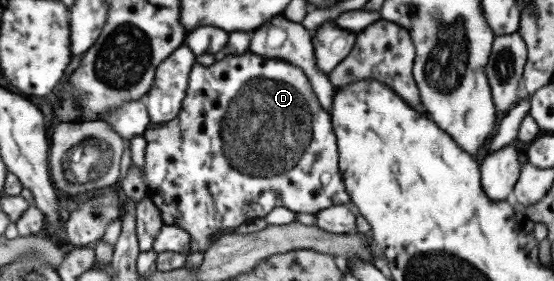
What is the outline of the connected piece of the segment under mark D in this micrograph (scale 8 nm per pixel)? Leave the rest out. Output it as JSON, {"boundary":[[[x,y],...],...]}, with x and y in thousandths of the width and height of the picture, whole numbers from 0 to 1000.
{"boundary":[[[448,178],[435,196],[408,189],[403,210],[379,235],[368,235],[363,221],[356,221],[348,235],[338,338],[330,356],[321,416],[292,441],[271,441],[258,484],[265,505],[260,598],[262,633],[273,676],[269,701],[283,722],[296,794],[323,804],[343,829],[347,900],[372,900],[384,868],[383,840],[386,833],[394,833],[394,826],[422,829],[426,811],[437,804],[446,783],[455,776],[477,779],[496,740],[513,737],[527,747],[527,754],[572,765],[583,747],[621,726],[630,747],[646,754],[616,605],[614,520],[608,509],[608,470],[603,463],[599,413],[585,377],[579,377],[572,324],[551,249],[531,224],[516,221],[513,210],[478,203]]]}

